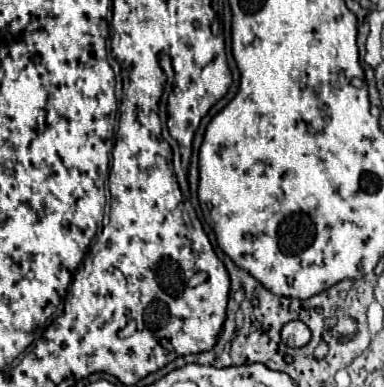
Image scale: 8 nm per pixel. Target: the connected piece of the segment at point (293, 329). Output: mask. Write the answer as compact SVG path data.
M293 320L293 322L287 322L281 330L281 338L287 346L291 348L299 348L299 346L305 346L311 338L311 332L309 332L309 326L301 320Z

